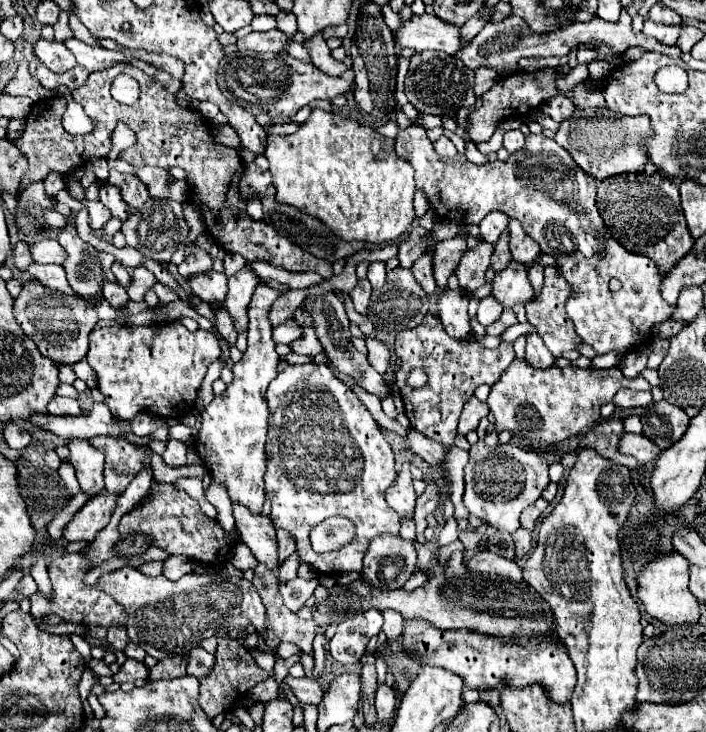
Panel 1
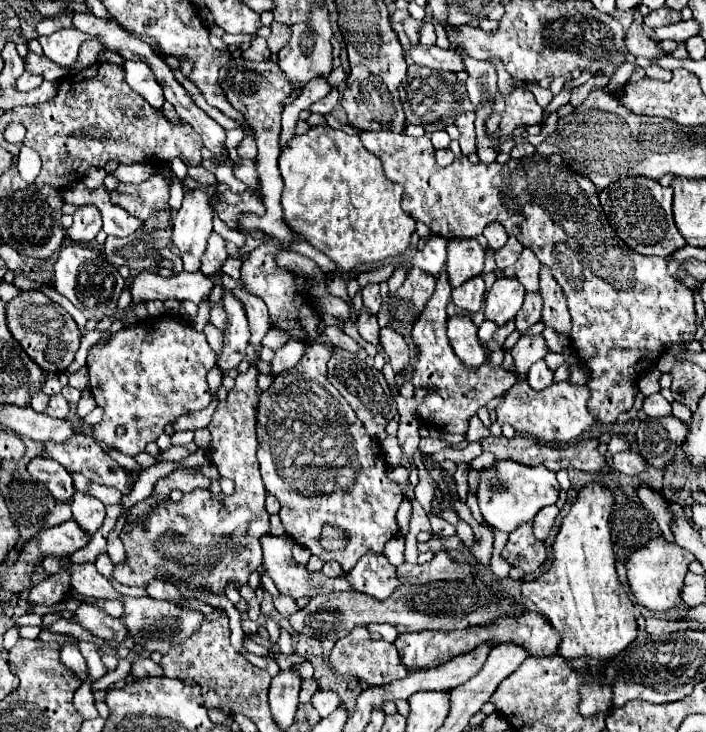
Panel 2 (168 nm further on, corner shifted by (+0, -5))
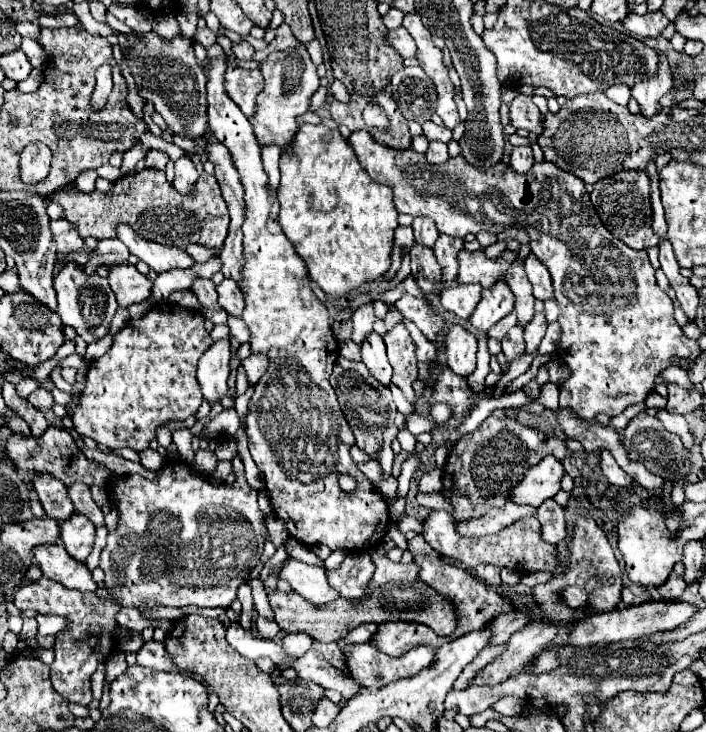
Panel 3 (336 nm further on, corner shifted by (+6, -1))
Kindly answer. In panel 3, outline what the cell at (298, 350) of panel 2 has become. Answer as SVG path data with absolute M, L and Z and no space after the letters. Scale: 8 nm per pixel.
M252 354L250 358L242 360L242 368L246 372L250 386L254 386L260 380L260 376L266 372L266 366L268 366L268 358L264 354Z

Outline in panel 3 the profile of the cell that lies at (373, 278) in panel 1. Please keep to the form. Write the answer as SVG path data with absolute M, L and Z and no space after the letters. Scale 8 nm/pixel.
M366 304L366 306L360 306L356 312L354 312L354 316L352 316L352 326L354 326L354 330L352 330L352 340L358 344L358 346L362 346L362 342L366 340L366 336L372 332L372 324L374 324L374 310L372 310L372 306L370 304Z

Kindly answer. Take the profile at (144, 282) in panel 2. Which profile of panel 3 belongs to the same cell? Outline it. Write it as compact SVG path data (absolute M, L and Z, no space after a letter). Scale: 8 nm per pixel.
M112 264L108 272L108 284L122 308L146 300L152 288L152 282L130 264Z

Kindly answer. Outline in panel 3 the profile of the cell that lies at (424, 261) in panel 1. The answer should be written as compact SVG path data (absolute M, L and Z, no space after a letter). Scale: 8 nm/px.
M424 216L414 218L412 228L414 228L414 238L424 246L434 246L434 242L438 240L440 232L436 230L436 224L430 218L424 218Z

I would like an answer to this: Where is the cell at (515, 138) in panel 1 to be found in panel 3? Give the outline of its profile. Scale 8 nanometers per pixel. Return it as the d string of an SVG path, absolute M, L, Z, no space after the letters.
M518 146L512 150L512 156L510 156L510 164L516 172L520 174L526 174L532 164L534 164L534 156L532 156L532 148L530 146Z

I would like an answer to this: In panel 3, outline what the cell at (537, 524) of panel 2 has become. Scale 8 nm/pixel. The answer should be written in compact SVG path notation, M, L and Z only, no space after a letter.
M554 500L542 502L542 506L538 506L536 518L542 524L542 538L548 544L560 544L566 538L564 508L560 504L556 504Z

